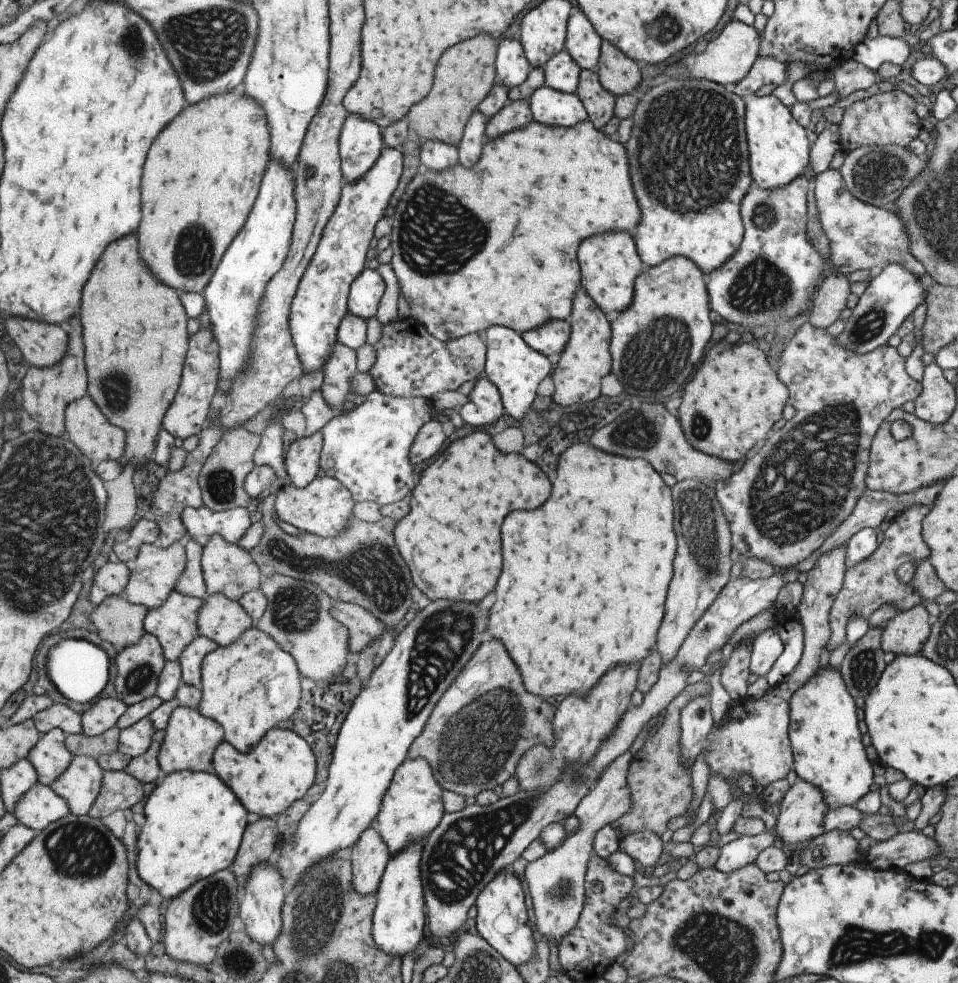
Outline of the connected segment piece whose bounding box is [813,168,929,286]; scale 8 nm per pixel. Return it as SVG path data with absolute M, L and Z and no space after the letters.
M830 168L815 175L813 198L815 199L817 209L817 220L819 220L825 238L827 238L831 262L830 267L833 271L847 276L855 271L870 269L874 272L881 272L887 265L899 265L919 281L923 281L925 275L925 286L929 286L928 276L923 266L908 253L907 233L900 219L894 214L892 206L891 208L874 207L857 200L844 187L843 179L837 170Z

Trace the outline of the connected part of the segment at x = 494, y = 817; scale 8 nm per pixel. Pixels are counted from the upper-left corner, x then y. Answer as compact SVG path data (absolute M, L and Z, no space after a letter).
M936 483L931 487L900 495L865 489L851 514L806 559L787 567L785 572L775 569L768 578L752 580L743 577L725 583L684 636L675 656L666 663L661 663L657 680L642 694L642 702L625 709L613 730L599 741L596 751L586 761L565 763L559 778L550 786L541 786L531 791L518 790L513 795L497 799L489 806L465 805L459 812L443 813L423 842L419 863L427 926L435 940L443 942L446 936L463 924L482 888L500 870L509 868L548 824L559 823L573 814L602 770L627 751L635 736L651 718L663 714L664 708L685 688L687 682L695 678L698 668L705 664L705 660L725 646L737 626L761 610L773 606L778 590L787 583L797 581L799 573L809 572L823 553L841 547L854 532L863 527L875 529L885 518L900 513L911 505L930 506L941 487L942 483Z

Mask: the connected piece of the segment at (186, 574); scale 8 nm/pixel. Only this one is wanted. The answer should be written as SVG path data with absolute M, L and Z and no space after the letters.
M193 539L183 540L184 551L186 554L185 566L179 573L173 590L182 595L196 599L204 599L206 590L200 567L200 556L202 548Z

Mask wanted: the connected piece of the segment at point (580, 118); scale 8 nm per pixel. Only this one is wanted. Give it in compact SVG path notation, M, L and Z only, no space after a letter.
M543 84L527 98L533 121L567 128L585 121L588 116L575 92L564 93Z

